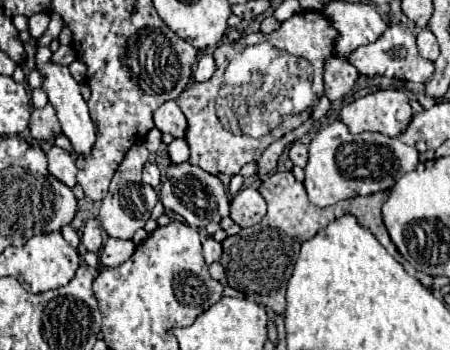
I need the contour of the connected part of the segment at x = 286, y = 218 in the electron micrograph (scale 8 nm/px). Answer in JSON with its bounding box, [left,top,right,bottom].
[221,171,415,313]

